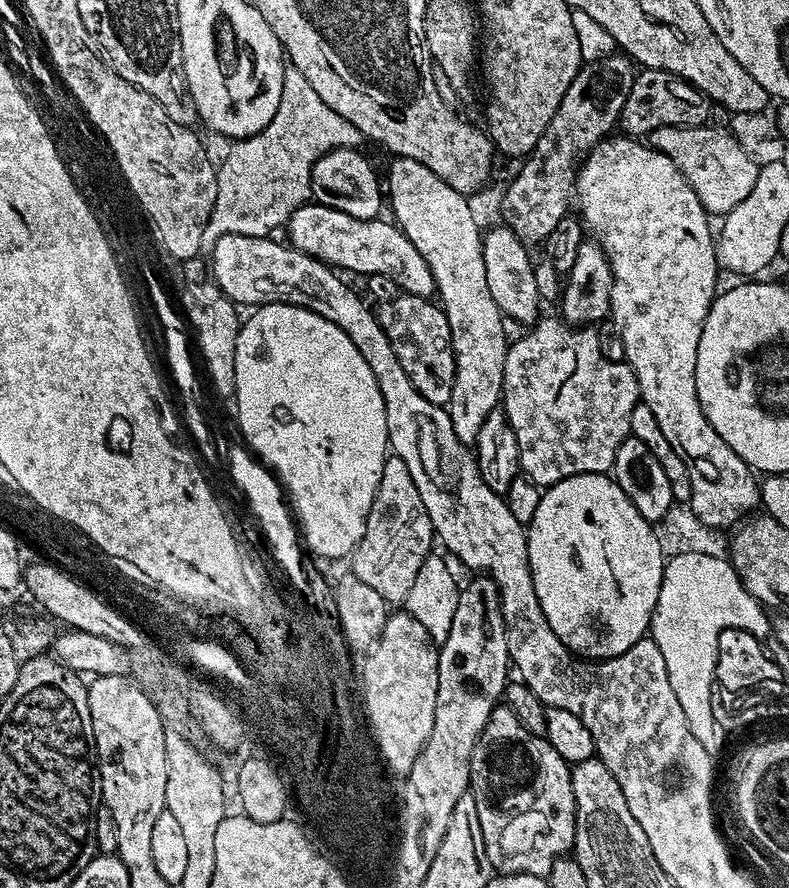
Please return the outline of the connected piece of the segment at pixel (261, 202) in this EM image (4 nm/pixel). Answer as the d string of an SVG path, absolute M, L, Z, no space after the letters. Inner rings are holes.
M291 66L285 67L284 70L284 81L282 82L282 98L278 102L278 110L274 114L274 118L270 118L270 122L260 131L258 134L248 136L244 140L235 141L231 145L232 149L224 156L224 161L219 161L216 170L216 185L218 186L218 194L216 195L216 201L214 202L214 210L212 216L208 219L208 224L204 228L203 243L211 246L218 242L220 236L226 234L246 234L247 236L267 236L271 237L272 232L276 227L287 225L288 220L294 214L294 210L300 207L301 204L305 203L311 197L312 194L312 164L319 156L323 156L326 152L331 152L333 148L355 148L361 147L361 143L364 142L364 137L361 132L352 122L347 122L346 118L342 118L337 111L330 110L328 103L322 102L318 98L318 94L311 88L306 82L306 78L303 74Z

